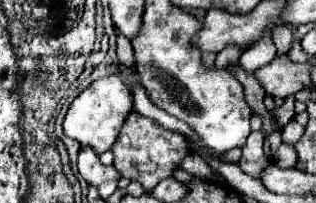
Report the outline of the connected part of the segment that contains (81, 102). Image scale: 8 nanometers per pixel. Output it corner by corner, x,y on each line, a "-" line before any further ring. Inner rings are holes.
107,75
103,79
93,81
69,107
65,121
63,121
63,129
65,135
77,139
83,147
89,145
95,149
97,155
101,155
103,151
111,149
121,125
125,123
127,115
133,111
133,93
129,89
129,85
119,77
119,75

